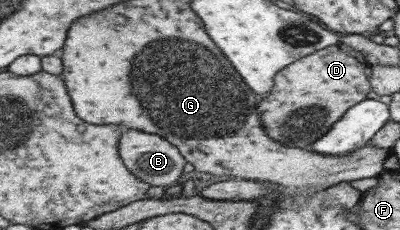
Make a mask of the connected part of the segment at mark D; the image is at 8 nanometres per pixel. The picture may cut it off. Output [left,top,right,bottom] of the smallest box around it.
[258,43,372,150]

